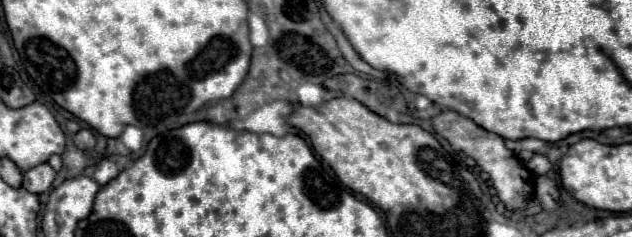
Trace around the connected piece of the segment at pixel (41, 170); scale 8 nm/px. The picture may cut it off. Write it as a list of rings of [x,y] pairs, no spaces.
[[[43,163],[43,165],[37,165],[33,169],[29,169],[27,173],[23,173],[23,187],[29,191],[29,193],[43,193],[51,187],[55,179],[55,171],[51,169],[49,163]]]

